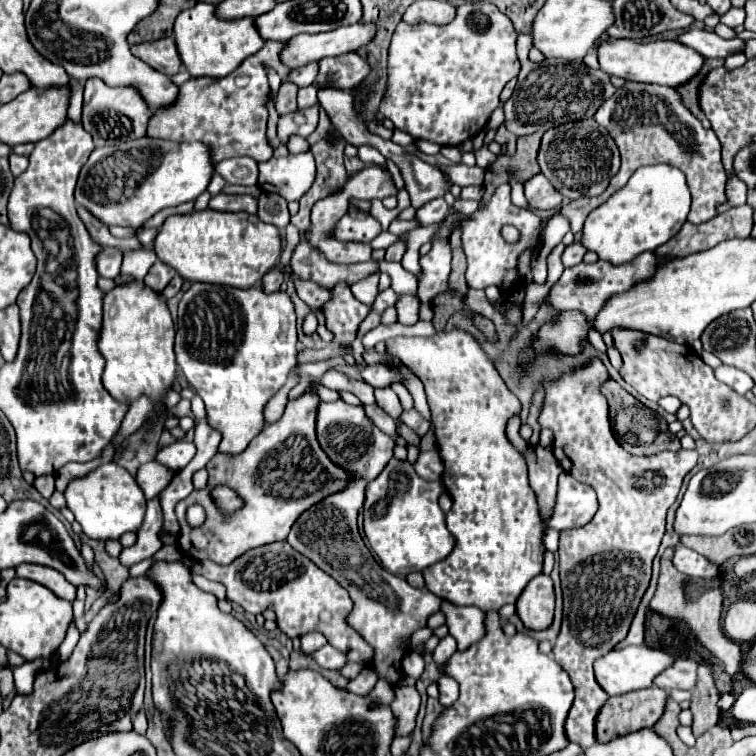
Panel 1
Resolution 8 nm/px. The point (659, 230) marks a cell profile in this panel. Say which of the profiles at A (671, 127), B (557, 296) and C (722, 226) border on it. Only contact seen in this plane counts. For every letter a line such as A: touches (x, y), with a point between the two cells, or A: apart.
A: touches (630, 178)
B: touches (627, 261)
C: touches (672, 236)

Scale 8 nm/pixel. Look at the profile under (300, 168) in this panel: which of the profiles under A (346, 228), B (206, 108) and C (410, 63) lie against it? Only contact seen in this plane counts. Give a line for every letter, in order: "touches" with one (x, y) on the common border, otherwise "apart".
A: apart
B: touches (266, 160)
C: apart

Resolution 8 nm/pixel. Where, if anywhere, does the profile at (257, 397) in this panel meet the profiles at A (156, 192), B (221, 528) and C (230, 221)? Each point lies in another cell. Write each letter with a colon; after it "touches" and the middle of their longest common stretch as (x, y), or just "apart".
A: apart
B: touches (245, 447)
C: touches (225, 285)

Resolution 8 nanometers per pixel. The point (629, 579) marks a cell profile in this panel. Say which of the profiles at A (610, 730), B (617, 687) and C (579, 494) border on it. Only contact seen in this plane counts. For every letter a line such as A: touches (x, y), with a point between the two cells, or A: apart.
A: touches (594, 720)
B: touches (594, 674)
C: touches (595, 496)

